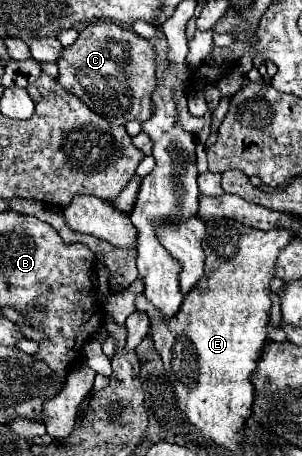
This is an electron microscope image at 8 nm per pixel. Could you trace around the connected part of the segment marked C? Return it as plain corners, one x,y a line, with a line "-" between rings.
95,21
79,31
71,47
61,51
57,81
109,123
125,125
131,119
147,121
153,113
151,97
157,89
155,57
153,43
139,37
135,31
123,29
111,21

